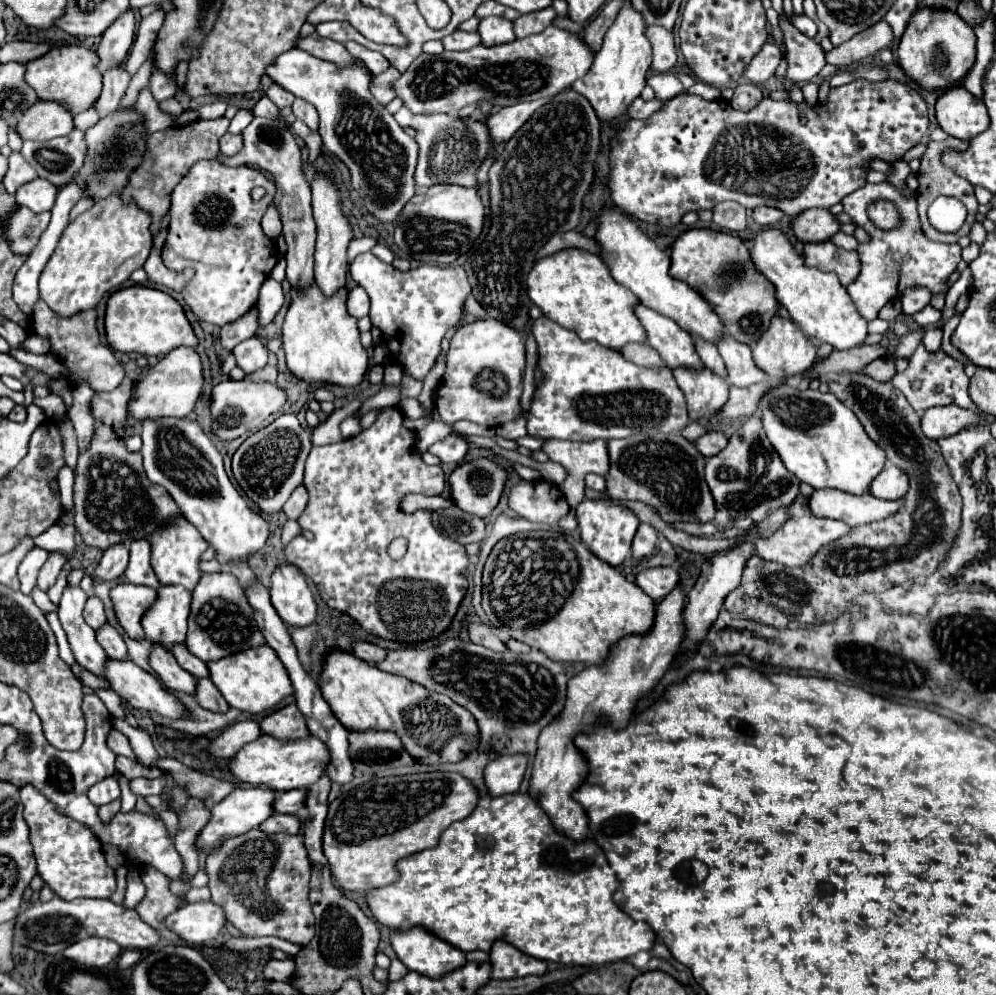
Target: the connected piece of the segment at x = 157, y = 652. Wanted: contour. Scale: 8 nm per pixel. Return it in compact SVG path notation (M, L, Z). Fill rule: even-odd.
M152 646L150 666L154 668L158 678L170 692L184 692L184 694L192 694L192 696L196 694L198 680L192 674L188 674L186 670L182 670L178 666L176 658L168 650L162 650L160 646Z

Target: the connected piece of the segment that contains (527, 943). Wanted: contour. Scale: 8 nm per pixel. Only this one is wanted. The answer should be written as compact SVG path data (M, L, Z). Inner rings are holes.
M506 794L492 798L488 808L478 806L468 818L442 832L436 848L400 858L396 870L400 876L394 884L366 894L366 904L376 922L390 930L424 926L424 930L462 952L490 952L496 940L504 940L538 960L590 968L630 958L654 944L652 928L646 922L634 922L612 902L618 880L598 844L592 840L570 842L558 834L528 794Z

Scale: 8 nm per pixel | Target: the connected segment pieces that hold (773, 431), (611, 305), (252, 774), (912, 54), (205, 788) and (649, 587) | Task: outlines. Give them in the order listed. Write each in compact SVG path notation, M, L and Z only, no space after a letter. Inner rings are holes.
M792 384L772 386L760 400L762 426L784 466L812 488L838 488L850 494L866 494L872 478L882 472L886 456L874 444L854 412L834 394L798 390Z
M568 248L536 260L528 272L526 284L528 298L540 306L544 316L568 330L574 330L582 340L596 340L614 350L620 350L628 342L646 340L646 332L632 310L638 298L618 284L608 266L588 250Z
M260 734L254 742L244 744L234 758L228 760L228 770L230 774L250 786L258 788L270 788L274 792L286 792L286 794L276 794L272 808L278 814L300 814L302 812L302 798L306 796L306 786L312 786L318 780L318 774L326 770L326 748L318 738L304 738L298 742L278 742L276 738L270 738L266 734Z
M920 8L898 44L898 64L904 74L920 84L926 92L942 92L962 84L976 62L976 34L974 28L948 10Z
M158 756L152 768L154 766L160 768L164 774L170 774L178 784L184 784L194 798L220 802L230 790L234 790L234 784L218 780L212 774L202 774L198 770L192 770L184 766L180 760L170 758L170 756Z
M656 566L656 568L644 568L636 574L636 584L652 598L662 600L674 586L678 584L680 576L670 566Z

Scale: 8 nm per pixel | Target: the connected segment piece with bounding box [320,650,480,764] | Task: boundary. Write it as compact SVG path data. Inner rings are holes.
M334 650L326 656L320 686L322 696L330 702L330 708L346 730L394 732L402 740L404 750L422 764L460 762L480 744L476 718L450 696L428 690L404 676L386 674L348 652Z

